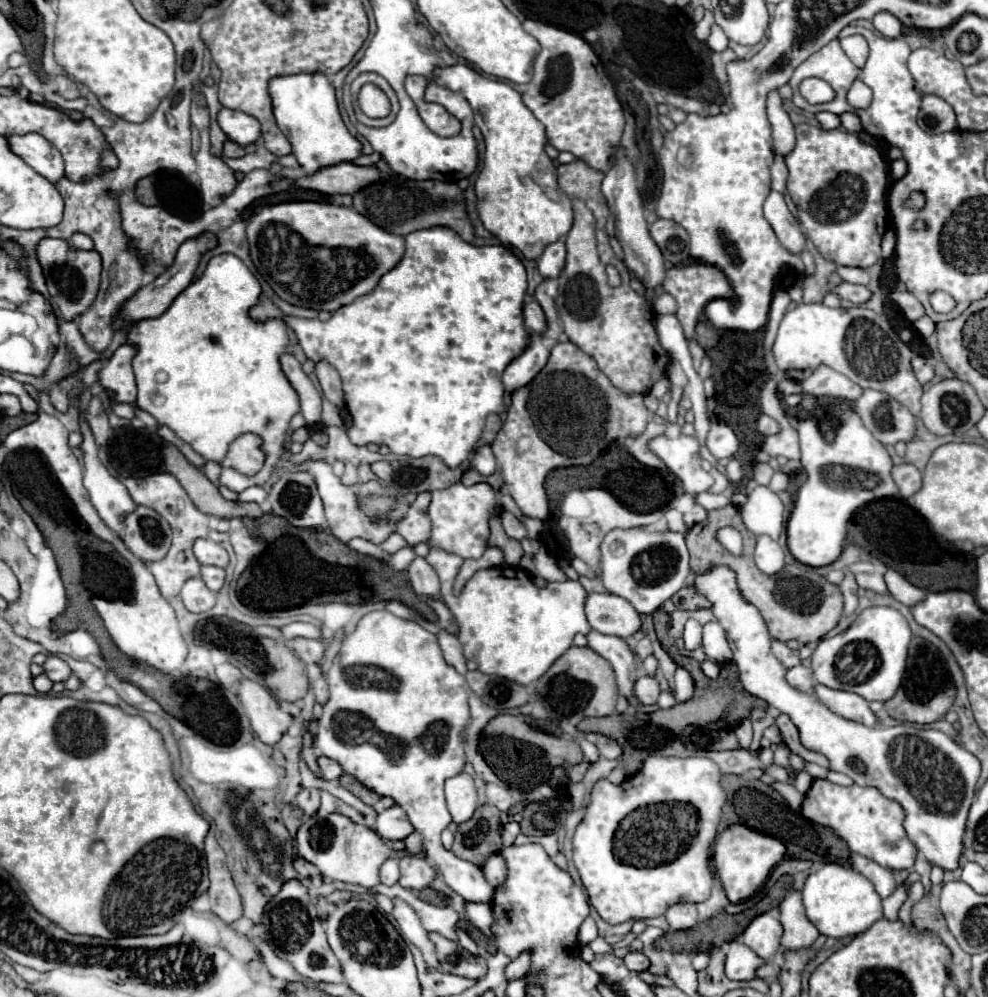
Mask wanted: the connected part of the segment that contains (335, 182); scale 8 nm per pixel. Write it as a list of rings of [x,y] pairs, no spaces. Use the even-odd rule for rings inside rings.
[[[339,163],[329,169],[317,171],[313,177],[301,177],[295,181],[297,187],[315,189],[327,195],[335,193],[357,193],[359,189],[375,183],[381,179],[381,171],[375,165],[353,165],[353,163]]]

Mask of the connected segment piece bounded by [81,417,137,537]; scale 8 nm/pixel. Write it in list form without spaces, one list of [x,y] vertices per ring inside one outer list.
[[[81,417],[81,433],[83,433],[83,443],[81,443],[81,451],[83,451],[83,461],[85,461],[85,477],[83,483],[91,495],[91,503],[95,505],[99,517],[103,519],[103,523],[109,527],[109,531],[117,537],[121,537],[121,531],[125,529],[125,515],[133,513],[137,509],[137,505],[133,503],[133,499],[129,497],[125,485],[121,481],[117,481],[115,477],[111,477],[111,473],[99,463],[97,459],[97,443],[93,441],[93,435],[89,433],[89,427],[85,425],[85,417]]]

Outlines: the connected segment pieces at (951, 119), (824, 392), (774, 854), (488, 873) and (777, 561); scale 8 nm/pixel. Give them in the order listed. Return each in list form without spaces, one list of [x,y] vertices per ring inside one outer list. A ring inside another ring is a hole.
[[[937,95],[923,97],[921,111],[919,111],[919,127],[931,135],[959,129],[953,107]]]
[[[817,369],[801,385],[803,395],[813,395],[819,399],[845,399],[849,403],[855,401],[863,391],[859,385],[853,385],[853,381],[841,377],[841,373],[833,369]]]
[[[729,825],[721,835],[715,839],[713,859],[715,859],[715,871],[725,885],[727,899],[731,903],[739,903],[747,897],[751,897],[767,879],[771,869],[787,855],[787,847],[769,835],[761,835],[745,825]]]
[[[493,853],[483,865],[483,875],[491,887],[501,885],[501,881],[505,881],[505,873],[507,873],[505,859],[499,853]]]
[[[763,535],[763,537],[757,537],[755,563],[763,573],[775,575],[785,567],[785,553],[777,541]]]

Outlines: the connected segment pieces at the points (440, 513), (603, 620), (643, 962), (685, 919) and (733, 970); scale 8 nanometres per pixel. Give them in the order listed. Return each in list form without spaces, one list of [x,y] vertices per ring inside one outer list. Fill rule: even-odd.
[[[453,483],[445,489],[437,489],[433,491],[433,499],[429,505],[429,517],[433,527],[427,545],[459,555],[463,559],[481,557],[489,539],[489,521],[495,515],[497,499],[489,483],[475,483],[471,487],[465,487],[463,483]]]
[[[611,593],[589,595],[585,611],[591,627],[605,635],[627,639],[641,629],[641,617],[637,609],[629,601]]]
[[[635,951],[635,953],[629,953],[625,959],[625,965],[627,965],[627,969],[631,969],[631,971],[647,971],[649,969],[649,959],[641,953],[641,951]]]
[[[675,903],[667,909],[665,919],[671,931],[683,931],[697,925],[697,907],[695,903]]]
[[[735,940],[724,944],[723,948],[726,949],[725,973],[729,979],[735,979],[735,981],[755,979],[755,971],[765,963],[748,947],[735,943]],[[731,963],[737,963],[737,965],[731,965]]]

